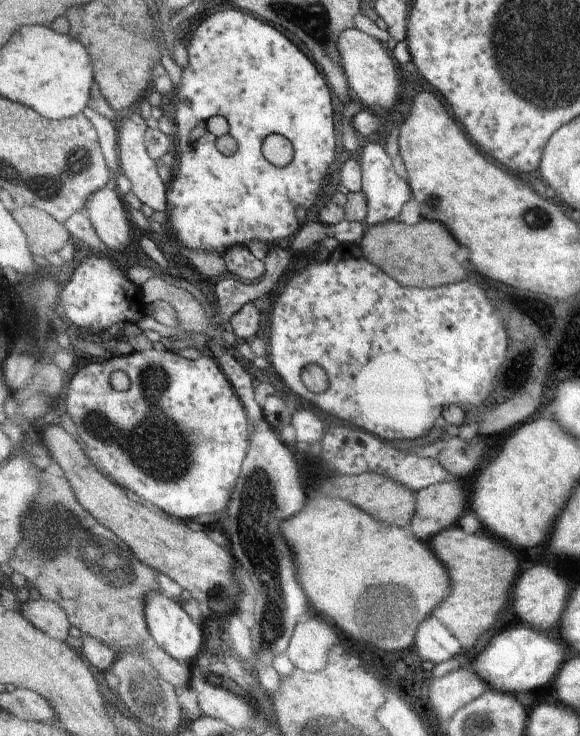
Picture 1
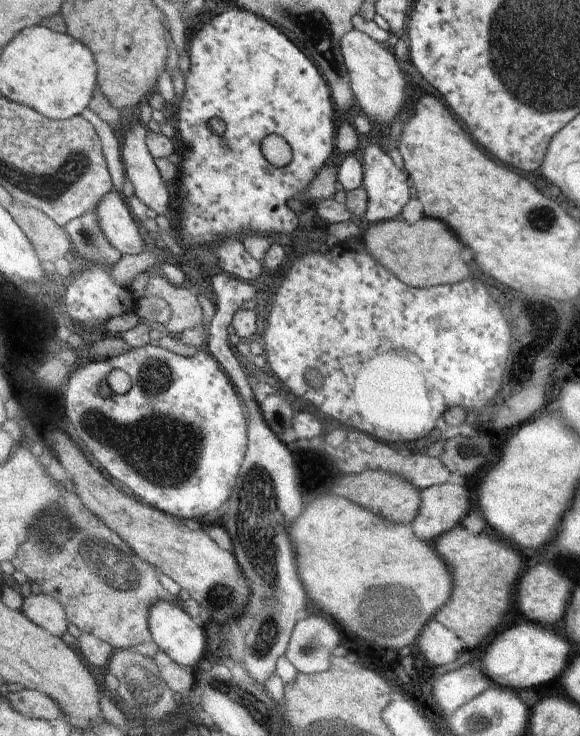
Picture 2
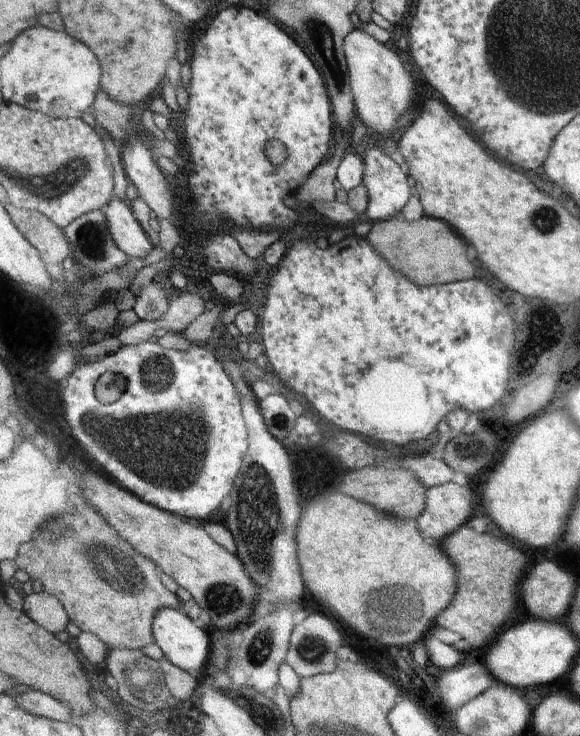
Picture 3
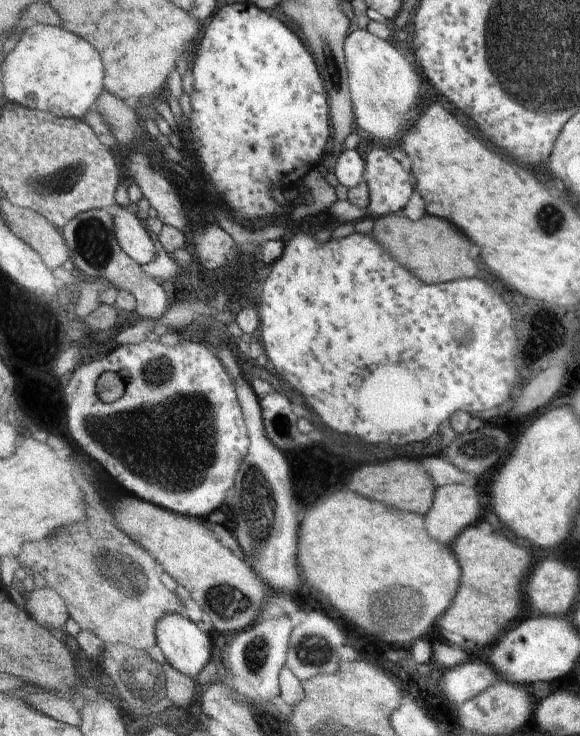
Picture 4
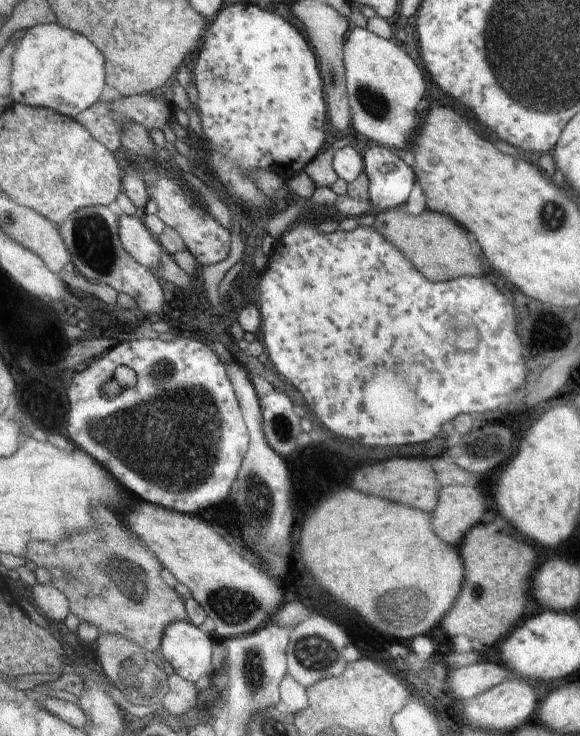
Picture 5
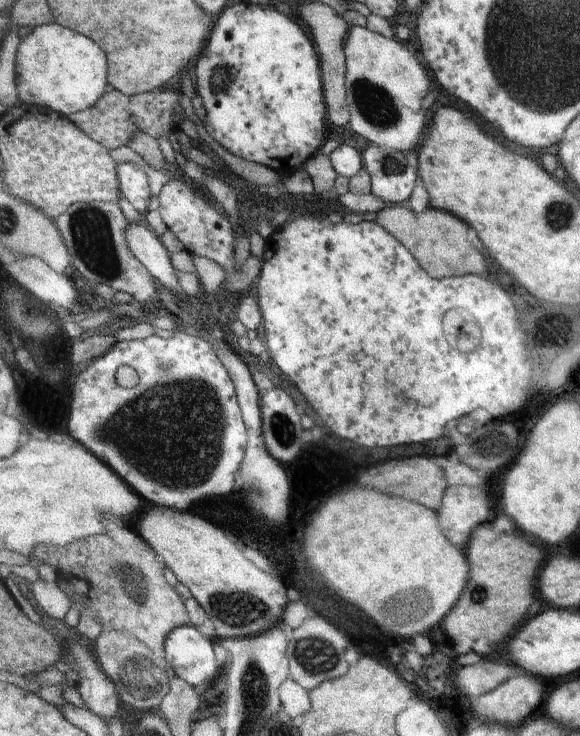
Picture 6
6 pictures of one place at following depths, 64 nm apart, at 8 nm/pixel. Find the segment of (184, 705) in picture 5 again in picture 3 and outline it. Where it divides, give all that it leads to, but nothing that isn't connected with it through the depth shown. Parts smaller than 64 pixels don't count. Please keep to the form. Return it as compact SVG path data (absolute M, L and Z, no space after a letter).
M165 656L159 660L159 664L163 669L164 682L168 686L169 694L178 698L180 702L194 699L193 692L197 690L198 675L179 668Z

